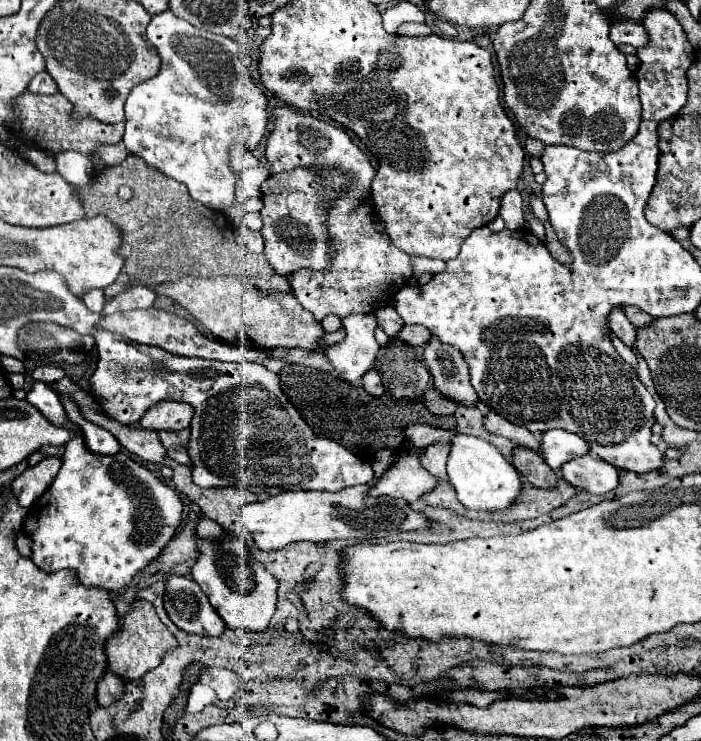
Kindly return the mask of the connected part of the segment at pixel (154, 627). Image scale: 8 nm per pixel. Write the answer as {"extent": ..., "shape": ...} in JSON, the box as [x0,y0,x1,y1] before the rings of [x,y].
{"extent":[106,600,178,680],"shape":[[[134,600],[134,608],[130,608],[130,612],[120,620],[120,628],[108,638],[106,642],[106,658],[108,658],[108,668],[122,676],[124,680],[136,680],[138,676],[150,672],[152,668],[156,668],[162,658],[164,652],[170,648],[176,648],[178,642],[172,636],[172,632],[160,622],[154,606],[146,600]]]}

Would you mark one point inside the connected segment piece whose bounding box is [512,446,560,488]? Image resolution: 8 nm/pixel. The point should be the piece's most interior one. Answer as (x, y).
(529, 463)

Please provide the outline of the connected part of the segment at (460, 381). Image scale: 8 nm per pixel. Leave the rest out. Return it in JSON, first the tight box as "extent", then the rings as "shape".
{"extent":[422,336,478,406],"shape":[[[436,336],[428,340],[422,352],[422,360],[434,378],[434,386],[444,394],[464,406],[474,406],[478,396],[468,380],[468,364],[460,350],[442,344]]]}

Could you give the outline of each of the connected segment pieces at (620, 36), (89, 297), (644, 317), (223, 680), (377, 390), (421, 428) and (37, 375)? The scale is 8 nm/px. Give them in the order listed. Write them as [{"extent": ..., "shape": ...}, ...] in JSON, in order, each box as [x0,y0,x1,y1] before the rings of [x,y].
[{"extent":[610,20,648,48],"shape":[[[616,20],[610,28],[610,40],[614,44],[630,44],[634,48],[644,48],[648,46],[648,32],[642,22]]]},{"extent":[82,288,106,312],"shape":[[[98,288],[88,290],[88,292],[82,296],[82,300],[84,300],[84,304],[86,304],[92,312],[100,312],[100,310],[104,308],[104,302],[106,302],[104,292],[102,292],[102,290],[98,290]]]},{"extent":[622,306,652,328],"shape":[[[624,306],[622,310],[624,310],[626,318],[628,318],[636,328],[642,328],[644,324],[650,324],[650,320],[652,320],[650,314],[646,314],[646,312],[642,312],[642,310],[634,308],[634,306]]]},{"extent":[200,668,242,700],"shape":[[[206,668],[200,676],[200,682],[214,688],[214,692],[220,700],[230,700],[242,688],[238,674],[234,670],[226,670],[226,668]]]},{"extent":[362,368,384,396],"shape":[[[372,368],[368,370],[364,376],[362,376],[362,386],[368,394],[374,394],[374,396],[382,396],[384,394],[384,386],[382,386],[382,380],[378,376],[378,372]]]},{"extent":[406,424,456,448],"shape":[[[410,424],[406,428],[406,438],[414,442],[414,446],[418,448],[428,448],[430,444],[434,444],[436,440],[444,440],[450,442],[450,436],[456,434],[452,430],[440,430],[440,428],[432,428],[426,424]]]},{"extent":[34,364,66,384],"shape":[[[46,364],[46,366],[38,366],[36,370],[34,370],[34,380],[38,380],[38,382],[44,382],[44,384],[54,384],[54,382],[58,382],[58,380],[62,380],[66,374],[64,374],[64,370],[60,368],[60,366],[52,366],[52,364]]]}]

